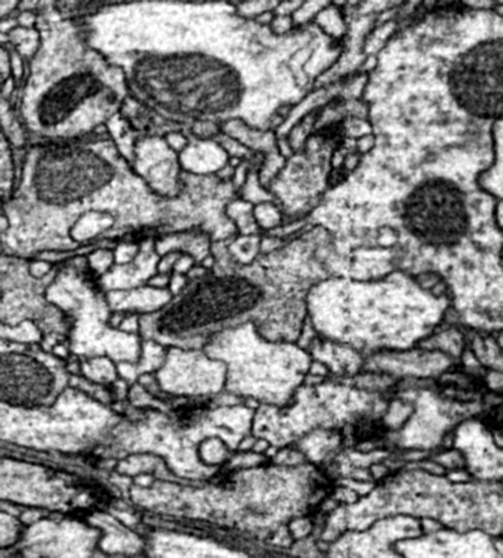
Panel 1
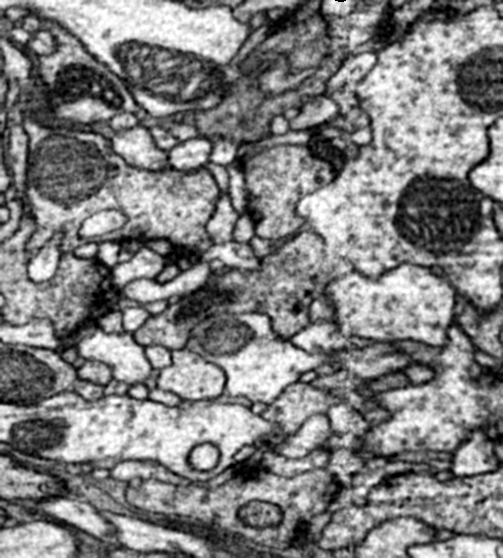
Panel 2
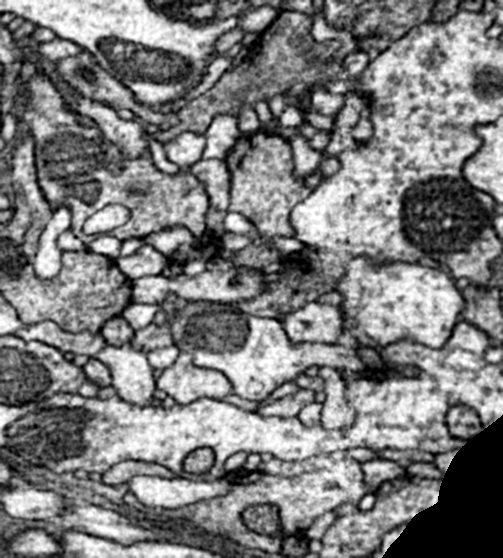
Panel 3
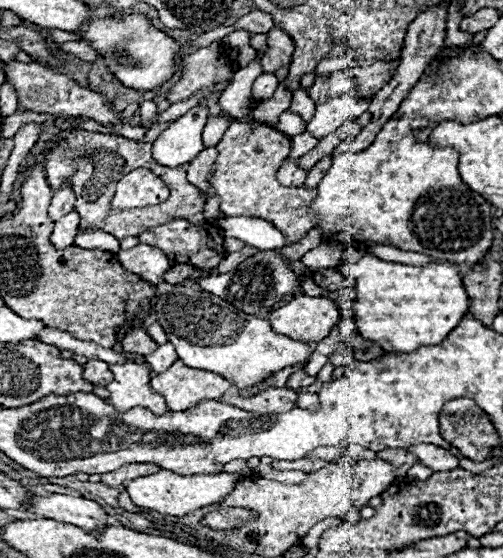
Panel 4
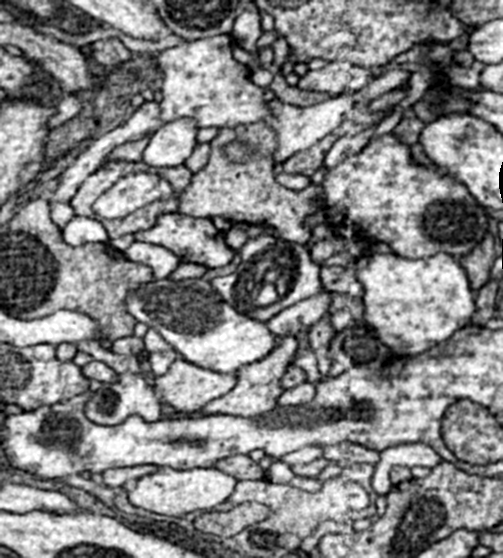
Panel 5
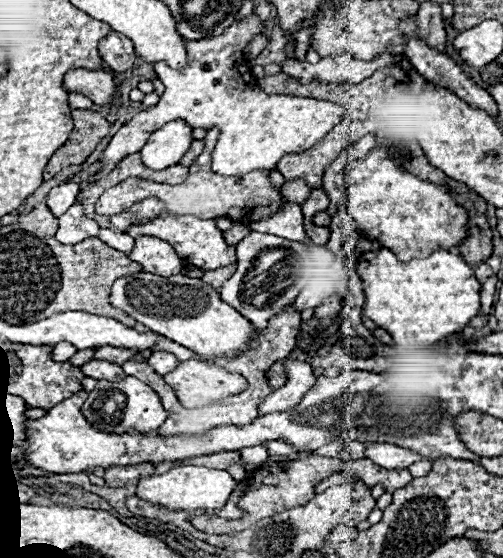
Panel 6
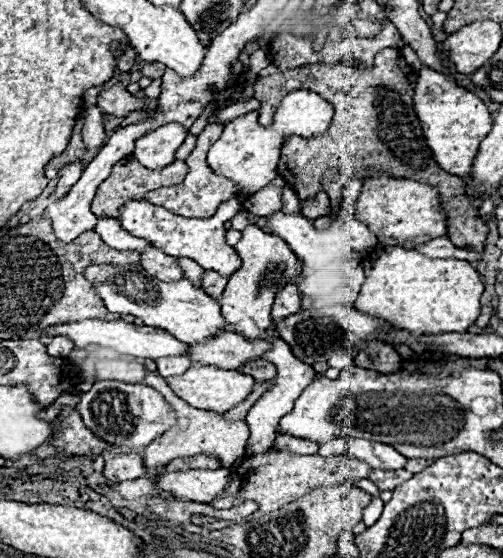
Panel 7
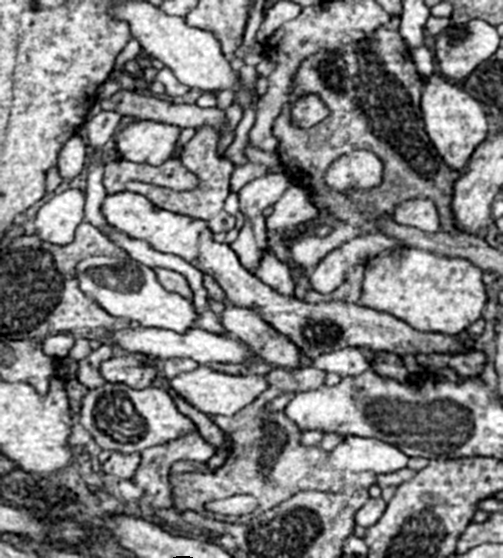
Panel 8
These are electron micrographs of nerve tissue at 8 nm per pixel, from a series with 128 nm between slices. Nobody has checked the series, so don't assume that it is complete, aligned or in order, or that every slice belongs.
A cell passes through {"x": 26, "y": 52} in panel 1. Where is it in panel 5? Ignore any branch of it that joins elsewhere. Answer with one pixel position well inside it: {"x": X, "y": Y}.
{"x": 110, "y": 52}

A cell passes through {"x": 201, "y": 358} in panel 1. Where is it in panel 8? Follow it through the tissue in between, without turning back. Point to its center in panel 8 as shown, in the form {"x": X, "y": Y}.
{"x": 208, "y": 390}

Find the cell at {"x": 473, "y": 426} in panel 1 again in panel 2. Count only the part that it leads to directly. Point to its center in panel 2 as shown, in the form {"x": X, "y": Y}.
{"x": 477, "y": 457}

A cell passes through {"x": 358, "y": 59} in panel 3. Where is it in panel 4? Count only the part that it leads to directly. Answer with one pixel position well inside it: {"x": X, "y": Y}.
{"x": 332, "y": 66}

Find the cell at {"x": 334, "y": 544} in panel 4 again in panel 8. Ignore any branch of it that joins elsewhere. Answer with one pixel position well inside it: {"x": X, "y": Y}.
{"x": 409, "y": 544}

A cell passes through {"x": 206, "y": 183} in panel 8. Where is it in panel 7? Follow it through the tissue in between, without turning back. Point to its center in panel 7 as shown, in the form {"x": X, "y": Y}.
{"x": 203, "y": 192}

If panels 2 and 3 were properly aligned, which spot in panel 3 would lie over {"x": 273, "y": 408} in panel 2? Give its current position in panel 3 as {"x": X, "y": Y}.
{"x": 273, "y": 408}

